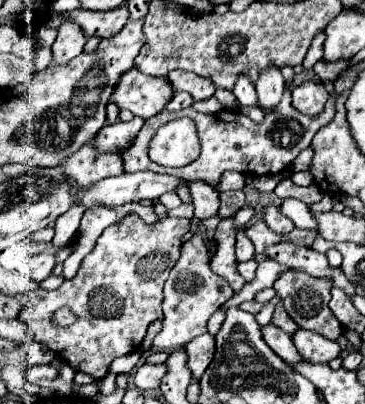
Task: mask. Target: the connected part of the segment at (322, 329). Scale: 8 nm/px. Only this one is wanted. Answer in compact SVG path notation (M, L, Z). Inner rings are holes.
M287 270L279 276L279 280L275 280L273 288L277 290L277 296L281 298L287 314L295 320L295 324L299 324L299 328L305 330L313 330L321 336L327 336L329 340L337 340L343 334L343 326L341 322L335 318L335 314L331 312L331 308L327 306L331 300L331 280L325 278L313 278L305 272L295 272L295 270Z

